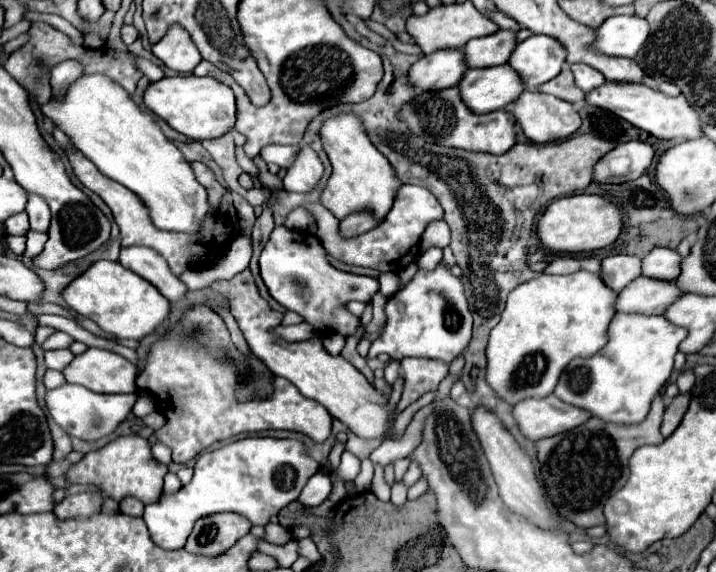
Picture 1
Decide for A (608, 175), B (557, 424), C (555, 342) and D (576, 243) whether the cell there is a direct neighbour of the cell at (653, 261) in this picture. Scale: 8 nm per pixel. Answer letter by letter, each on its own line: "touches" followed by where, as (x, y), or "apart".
A: apart
B: apart
C: apart
D: apart

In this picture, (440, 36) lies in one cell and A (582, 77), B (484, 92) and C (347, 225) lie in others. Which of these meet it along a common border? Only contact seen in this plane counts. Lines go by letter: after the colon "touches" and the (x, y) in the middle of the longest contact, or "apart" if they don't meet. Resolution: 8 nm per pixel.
A: apart
B: apart
C: apart

